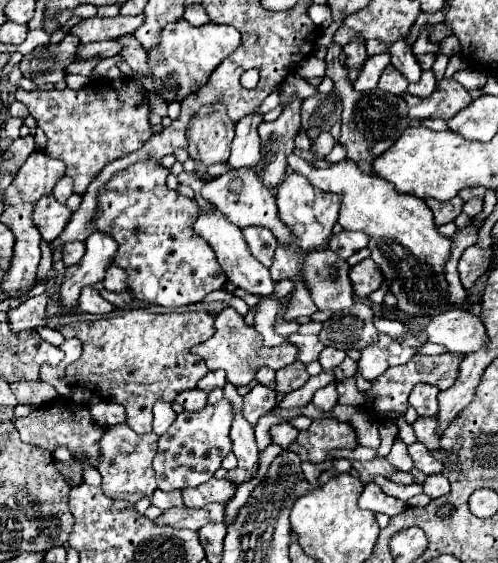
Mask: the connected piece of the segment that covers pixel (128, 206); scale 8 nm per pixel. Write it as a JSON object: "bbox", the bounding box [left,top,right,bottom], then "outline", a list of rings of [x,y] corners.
{"bbox":[96,163,228,309],"outline":[[[136,163],[116,173],[100,191],[96,227],[118,241],[114,263],[128,271],[128,287],[134,297],[168,309],[202,301],[228,281],[216,255],[202,237],[192,231],[196,201],[166,187],[168,169],[158,163]]]}

